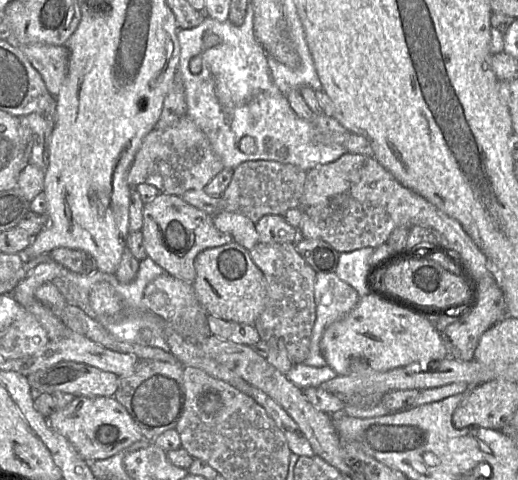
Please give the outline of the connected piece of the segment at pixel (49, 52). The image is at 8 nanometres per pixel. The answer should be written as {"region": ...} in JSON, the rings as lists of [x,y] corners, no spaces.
{"region":[[[34,43],[21,44],[17,48],[40,73],[49,92],[57,97],[68,72],[69,51],[66,46]]]}

